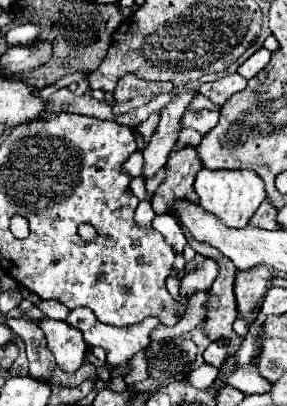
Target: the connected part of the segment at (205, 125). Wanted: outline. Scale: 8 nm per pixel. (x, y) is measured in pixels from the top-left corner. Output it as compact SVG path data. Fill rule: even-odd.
M188 110L188 112L182 116L180 124L182 124L182 128L194 128L194 130L200 132L200 134L208 134L208 132L218 124L218 118L220 118L218 112L210 112L210 110L192 112L192 110Z

